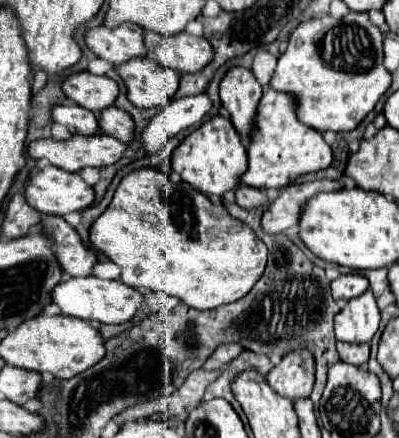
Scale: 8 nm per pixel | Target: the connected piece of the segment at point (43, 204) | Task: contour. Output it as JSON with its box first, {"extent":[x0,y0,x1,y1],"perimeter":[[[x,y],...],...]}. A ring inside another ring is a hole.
{"extent":[26,165,94,215],"perimeter":[[[48,165],[30,177],[26,201],[44,215],[66,215],[90,207],[94,203],[94,189],[78,173]]]}

